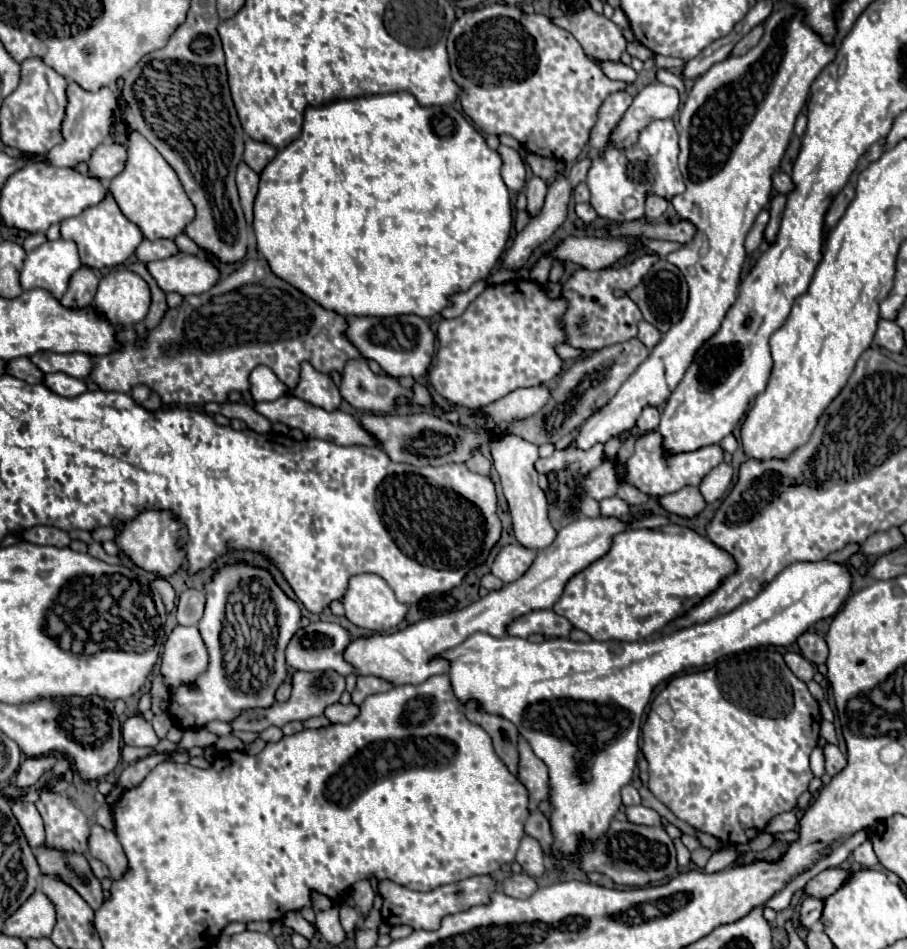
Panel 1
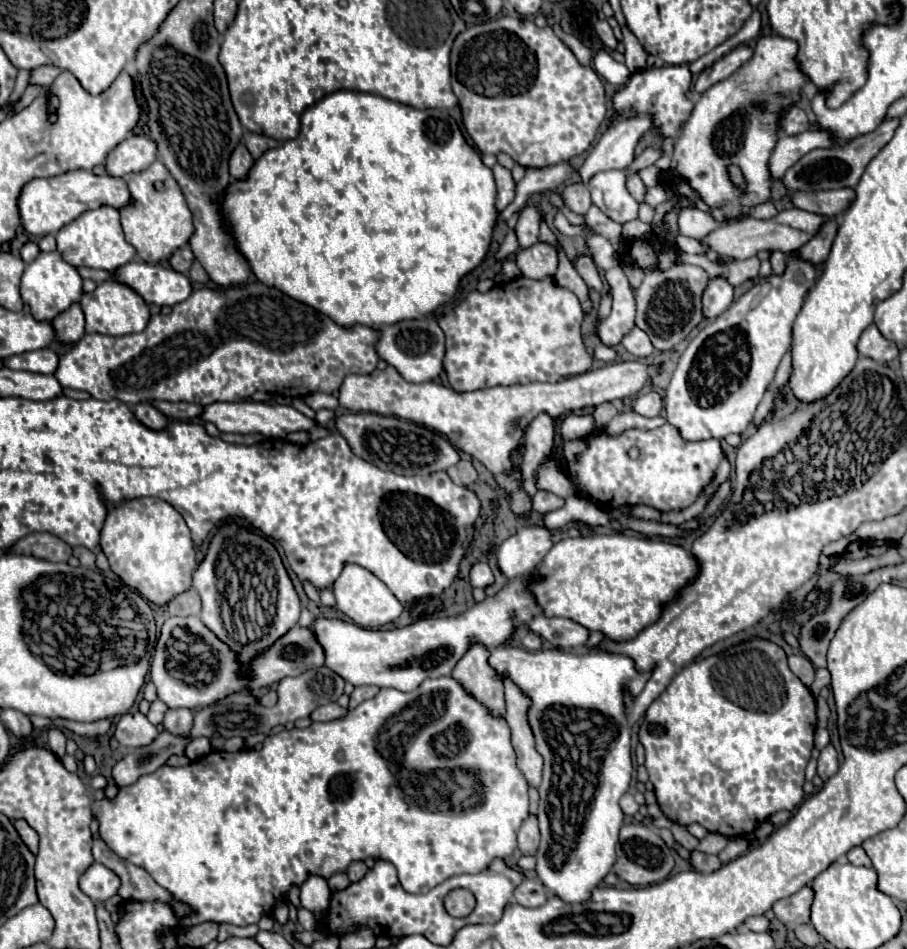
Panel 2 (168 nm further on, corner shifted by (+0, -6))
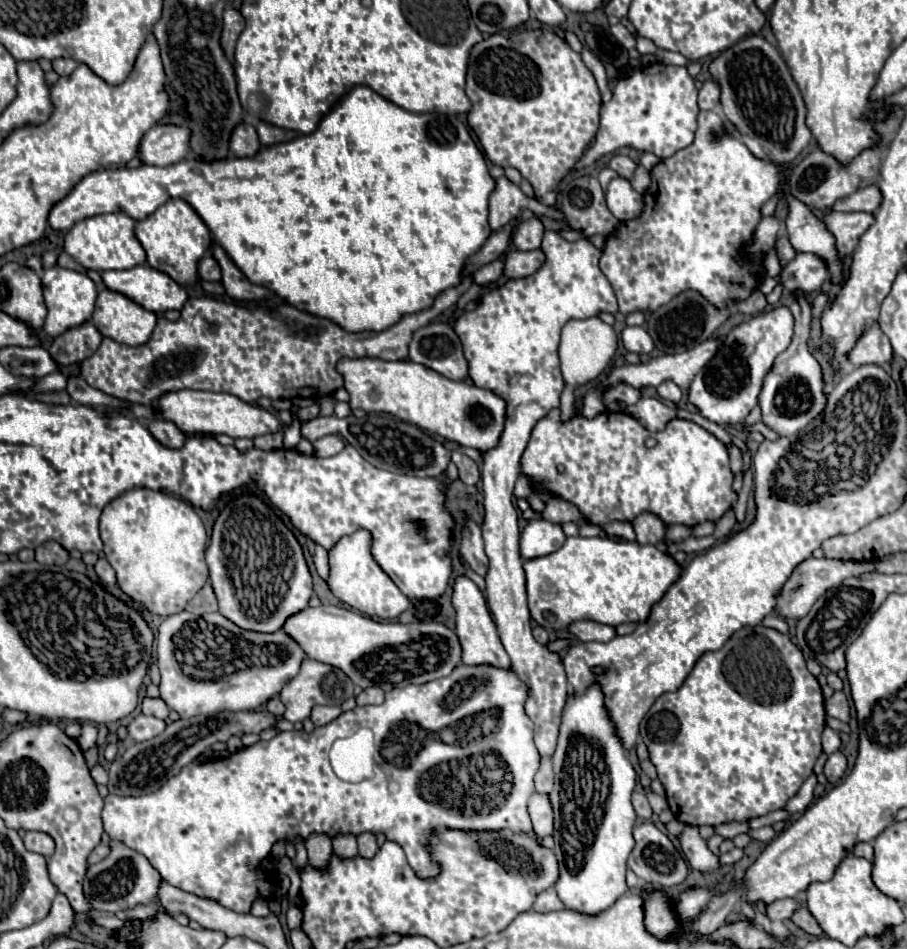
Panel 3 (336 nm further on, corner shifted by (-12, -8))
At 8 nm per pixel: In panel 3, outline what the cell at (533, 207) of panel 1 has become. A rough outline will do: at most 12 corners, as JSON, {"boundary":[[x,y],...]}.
{"boundary":[[538,217],[518,225],[512,243],[520,251],[540,249],[544,225]]}

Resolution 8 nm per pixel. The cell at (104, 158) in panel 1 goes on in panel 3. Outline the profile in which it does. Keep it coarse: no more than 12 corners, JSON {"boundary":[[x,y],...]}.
{"boundary":[[152,127],[138,147],[142,165],[166,167],[188,155],[188,129]]}

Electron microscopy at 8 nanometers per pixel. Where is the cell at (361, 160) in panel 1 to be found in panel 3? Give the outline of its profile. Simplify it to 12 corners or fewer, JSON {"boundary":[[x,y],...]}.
{"boundary":[[354,87],[252,159],[88,173],[48,215],[188,201],[352,333],[458,287],[496,181],[456,115]]}

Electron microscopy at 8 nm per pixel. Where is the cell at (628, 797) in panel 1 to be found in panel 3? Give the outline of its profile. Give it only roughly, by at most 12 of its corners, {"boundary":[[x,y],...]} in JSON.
{"boundary":[[634,791],[632,805],[638,817],[652,817],[648,799],[644,793]]}

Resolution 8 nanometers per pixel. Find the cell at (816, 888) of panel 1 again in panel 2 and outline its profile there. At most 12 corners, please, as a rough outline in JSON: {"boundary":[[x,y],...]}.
{"boundary":[[812,889],[772,905],[776,917],[792,927],[810,923]]}

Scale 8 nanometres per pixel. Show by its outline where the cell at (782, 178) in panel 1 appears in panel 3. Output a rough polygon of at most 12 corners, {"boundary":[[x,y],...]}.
{"boundary":[[876,185],[838,199],[832,211],[874,213],[880,205]]}

